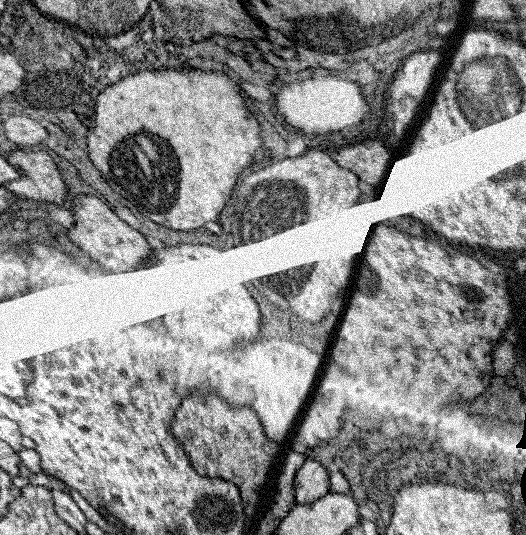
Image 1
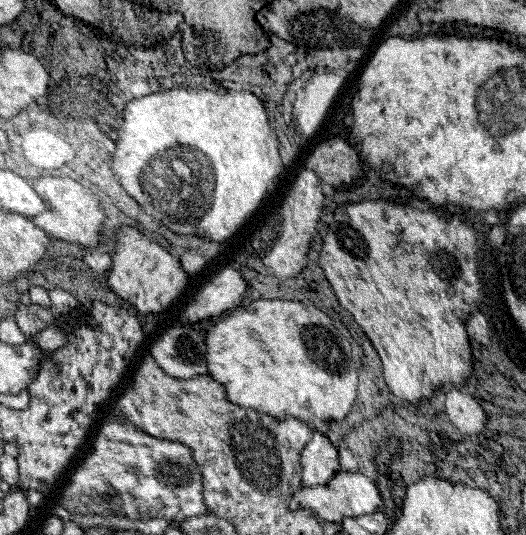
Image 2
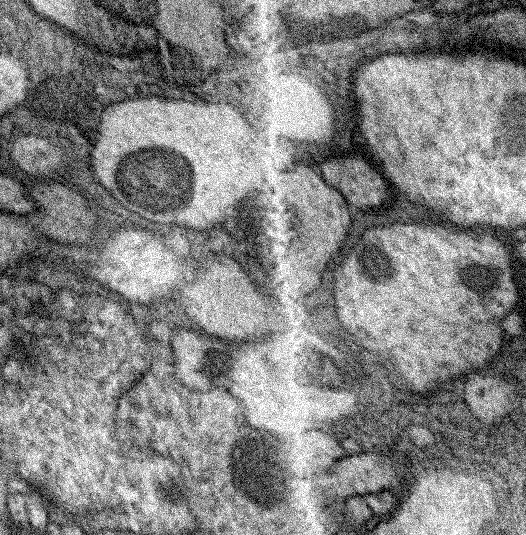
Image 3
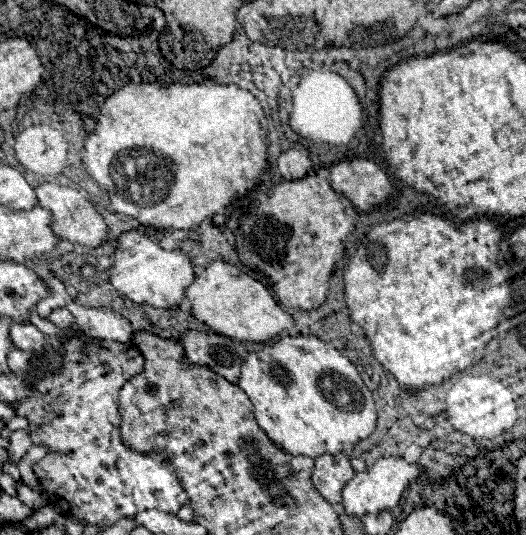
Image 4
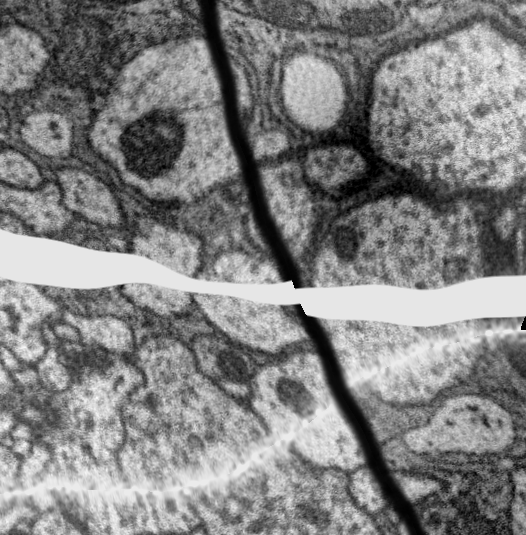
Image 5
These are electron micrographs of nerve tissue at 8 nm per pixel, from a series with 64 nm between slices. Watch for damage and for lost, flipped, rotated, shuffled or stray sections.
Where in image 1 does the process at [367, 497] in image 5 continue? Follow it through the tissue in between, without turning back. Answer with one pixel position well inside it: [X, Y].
[311, 482]

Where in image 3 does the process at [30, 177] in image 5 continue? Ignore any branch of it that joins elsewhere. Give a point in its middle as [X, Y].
[3, 192]

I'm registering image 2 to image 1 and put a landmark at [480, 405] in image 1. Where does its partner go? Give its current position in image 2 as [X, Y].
[474, 393]

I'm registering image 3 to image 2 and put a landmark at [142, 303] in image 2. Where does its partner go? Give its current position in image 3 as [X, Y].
[126, 289]

